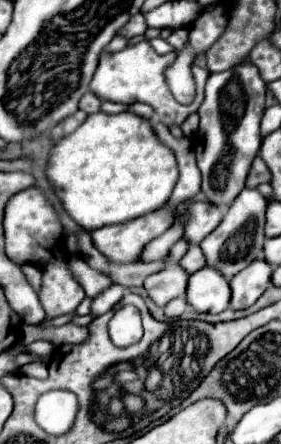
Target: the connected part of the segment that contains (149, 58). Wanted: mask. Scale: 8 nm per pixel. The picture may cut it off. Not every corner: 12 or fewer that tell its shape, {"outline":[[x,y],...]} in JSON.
{"outline":[[144,40],[102,54],[90,90],[110,102],[144,102],[164,126],[182,126],[204,100],[210,76],[192,66],[196,98],[178,104]]}

